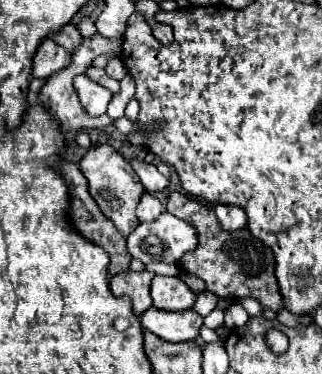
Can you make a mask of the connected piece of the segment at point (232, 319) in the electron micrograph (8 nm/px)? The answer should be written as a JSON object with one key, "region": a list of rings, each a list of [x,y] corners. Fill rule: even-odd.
{"region":[[[237,301],[231,303],[231,305],[225,309],[225,325],[227,325],[227,329],[241,327],[241,325],[247,323],[247,319],[249,319],[247,311],[245,311]]]}

